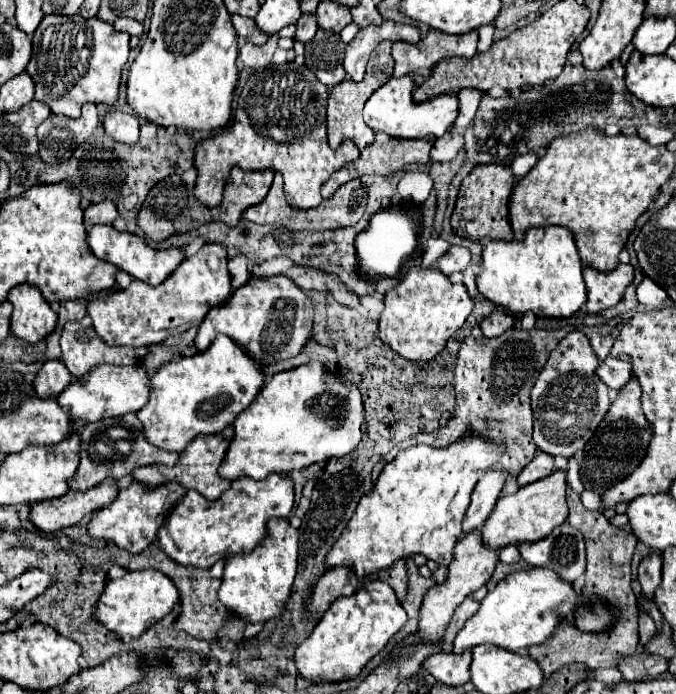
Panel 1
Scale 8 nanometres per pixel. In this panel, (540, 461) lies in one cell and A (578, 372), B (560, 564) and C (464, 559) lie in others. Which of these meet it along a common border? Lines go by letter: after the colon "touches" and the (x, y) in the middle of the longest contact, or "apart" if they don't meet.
A: touches (548, 454)
B: apart
C: apart

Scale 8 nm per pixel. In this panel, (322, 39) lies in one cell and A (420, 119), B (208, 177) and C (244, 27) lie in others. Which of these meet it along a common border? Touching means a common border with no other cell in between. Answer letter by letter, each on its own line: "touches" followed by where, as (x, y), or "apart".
A: apart
B: touches (316, 76)
C: apart

